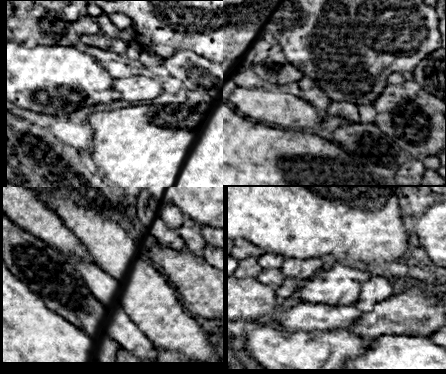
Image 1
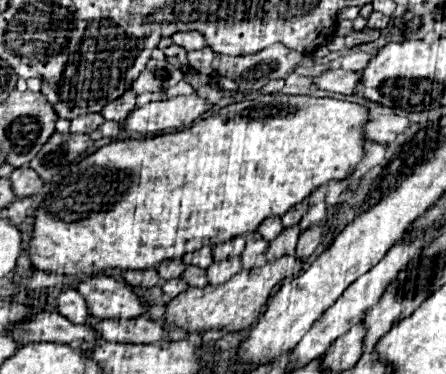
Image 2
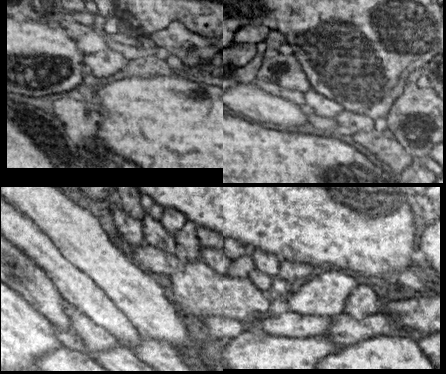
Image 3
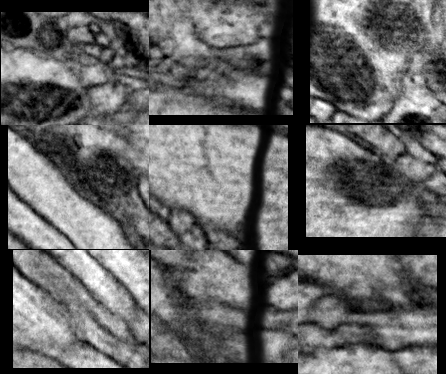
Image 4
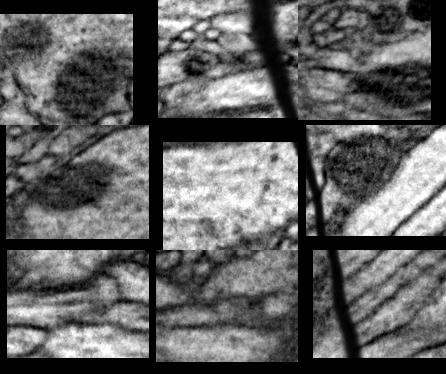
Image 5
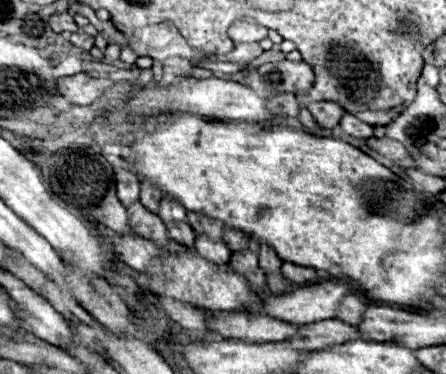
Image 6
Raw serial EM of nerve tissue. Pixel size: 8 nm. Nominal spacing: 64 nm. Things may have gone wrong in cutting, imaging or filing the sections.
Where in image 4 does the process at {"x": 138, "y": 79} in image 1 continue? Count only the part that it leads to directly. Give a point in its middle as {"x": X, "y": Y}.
{"x": 108, "y": 98}

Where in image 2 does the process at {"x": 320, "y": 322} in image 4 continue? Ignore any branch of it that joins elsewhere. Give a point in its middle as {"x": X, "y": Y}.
{"x": 72, "y": 304}

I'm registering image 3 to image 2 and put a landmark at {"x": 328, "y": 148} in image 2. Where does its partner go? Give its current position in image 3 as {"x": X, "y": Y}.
{"x": 123, "y": 129}

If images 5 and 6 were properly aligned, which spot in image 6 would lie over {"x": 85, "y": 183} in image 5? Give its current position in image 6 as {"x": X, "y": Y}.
{"x": 375, "y": 196}

